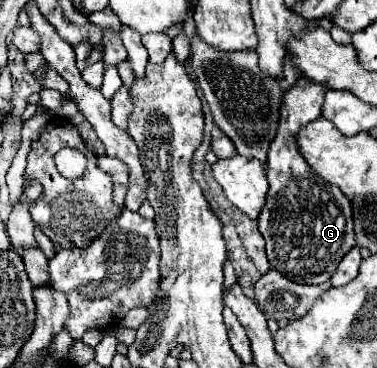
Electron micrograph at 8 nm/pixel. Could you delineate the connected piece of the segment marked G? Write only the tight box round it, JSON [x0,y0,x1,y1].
[258,76,356,284]

